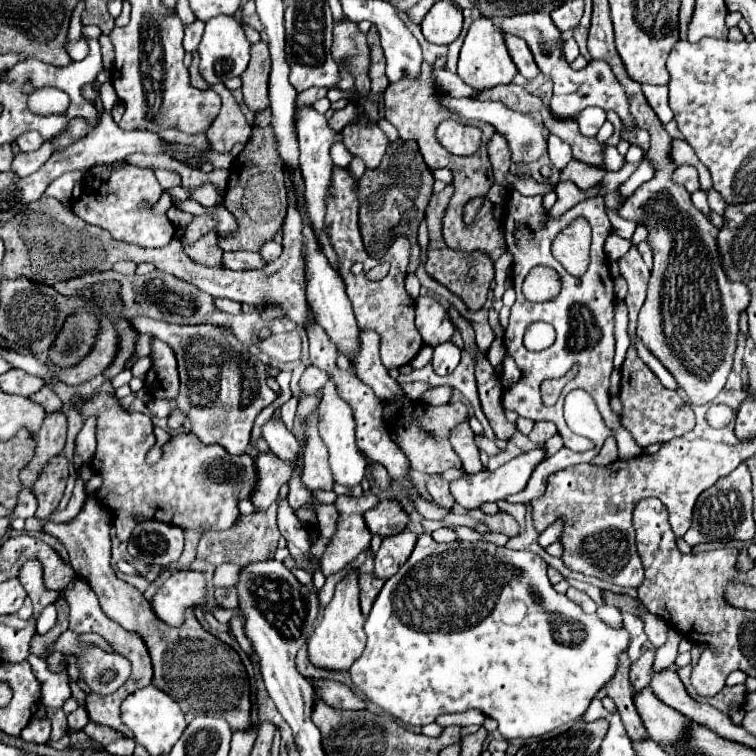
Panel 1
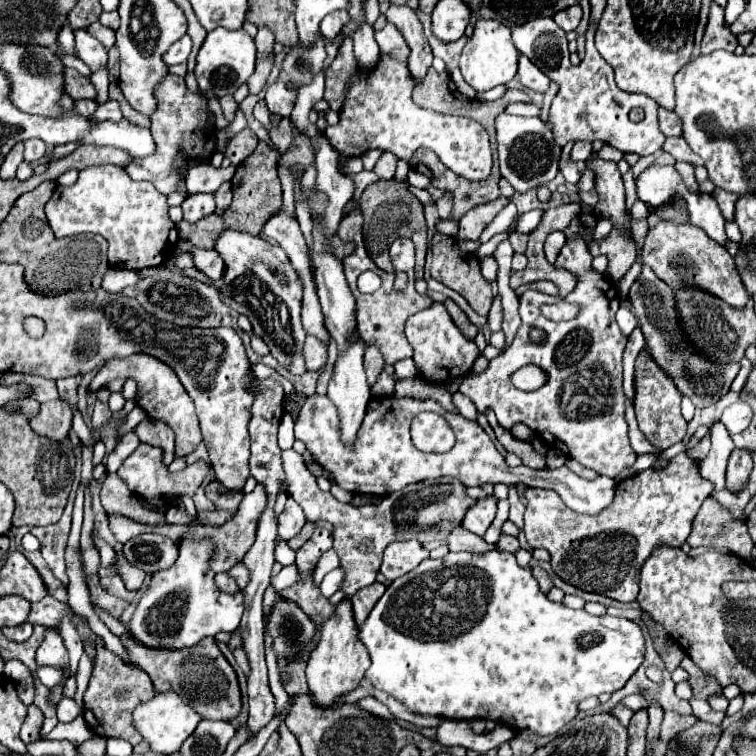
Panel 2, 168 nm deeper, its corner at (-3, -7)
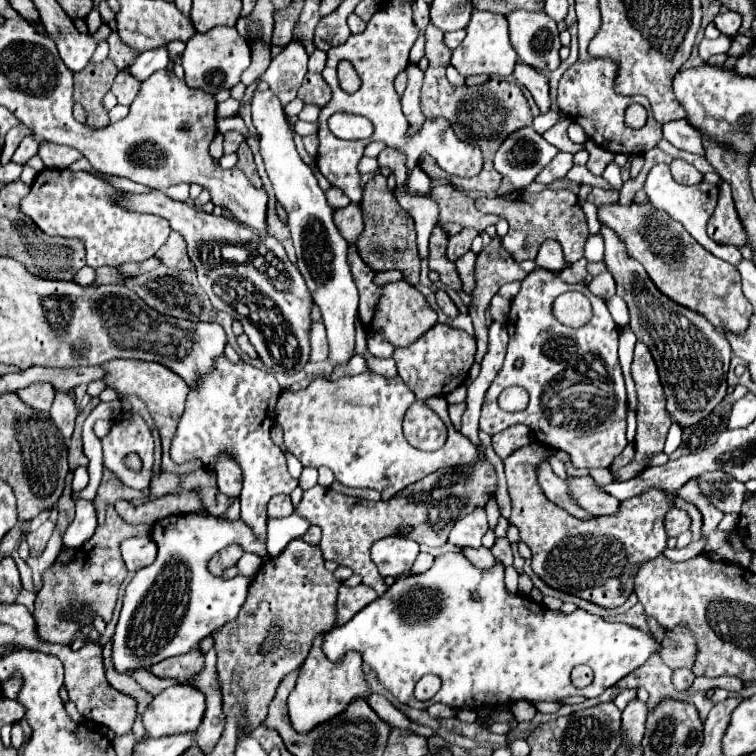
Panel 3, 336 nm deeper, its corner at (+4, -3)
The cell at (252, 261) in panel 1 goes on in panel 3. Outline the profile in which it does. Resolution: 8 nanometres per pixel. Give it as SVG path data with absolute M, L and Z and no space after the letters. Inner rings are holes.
M171 232L167 242L163 244L163 248L159 248L159 252L155 256L161 260L161 264L165 264L169 268L193 270L193 264L185 252L185 240L177 232Z

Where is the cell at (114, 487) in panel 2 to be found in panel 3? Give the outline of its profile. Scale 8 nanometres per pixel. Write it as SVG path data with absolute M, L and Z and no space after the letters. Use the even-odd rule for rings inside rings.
M109 508L105 524L97 528L95 534L81 548L77 548L71 562L67 564L55 562L51 568L43 572L43 584L41 584L41 590L37 592L35 612L33 612L37 620L39 638L47 642L71 644L75 630L81 630L93 624L91 616L93 618L99 616L105 622L109 622L117 602L119 586L127 576L127 568L119 554L119 544L125 538L149 536L149 534L151 534L151 526L145 526L145 524L131 526L119 518L115 508Z

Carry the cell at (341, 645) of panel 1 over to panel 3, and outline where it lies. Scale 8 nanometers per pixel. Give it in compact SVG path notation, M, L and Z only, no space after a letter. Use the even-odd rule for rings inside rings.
M321 634L315 638L307 660L299 668L297 684L287 700L287 714L289 714L289 722L295 728L295 732L309 732L311 728L317 728L319 724L341 714L353 700L369 698L371 690L365 680L361 664L363 660L359 652L349 652L341 664L329 662L321 650Z

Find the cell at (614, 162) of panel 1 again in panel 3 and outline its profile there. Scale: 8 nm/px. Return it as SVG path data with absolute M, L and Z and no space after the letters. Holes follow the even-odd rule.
M657 164L649 176L647 176L647 182L645 182L645 192L647 192L647 198L649 202L655 206L655 208L663 208L665 212L669 212L669 216L677 222L683 224L683 228L707 250L711 252L713 256L721 258L721 260L727 260L729 264L737 266L743 256L741 252L735 248L735 246L723 246L723 244L717 244L713 242L709 236L707 236L707 220L711 218L715 206L717 206L717 194L719 194L719 188L715 184L707 184L707 182L701 182L697 186L681 186L673 180L671 172L669 172L669 166L667 164Z

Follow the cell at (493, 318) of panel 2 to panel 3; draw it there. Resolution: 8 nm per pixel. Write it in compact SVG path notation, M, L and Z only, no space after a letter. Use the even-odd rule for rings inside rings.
M496 294L489 305L489 310L493 320L499 320L499 322L505 322L508 320L509 311L511 308L511 301L504 299L499 294Z

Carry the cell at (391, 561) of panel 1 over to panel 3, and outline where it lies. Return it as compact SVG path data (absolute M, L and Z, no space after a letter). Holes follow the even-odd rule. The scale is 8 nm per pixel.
M399 536L381 538L371 548L371 558L377 564L381 576L399 576L409 572L417 554L419 544Z

